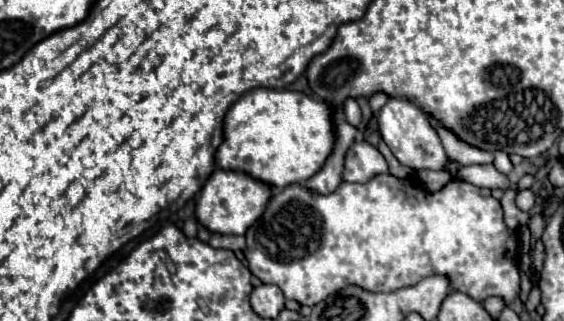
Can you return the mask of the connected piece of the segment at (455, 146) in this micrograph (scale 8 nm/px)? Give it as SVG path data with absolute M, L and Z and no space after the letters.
M430 119L432 125L438 129L438 135L442 139L442 145L446 149L446 155L454 161L458 161L460 165L464 165L464 161L468 163L490 163L494 161L494 155L492 153L486 153L486 151L478 151L470 145L462 145L462 141L458 141L454 137L454 133L446 133L446 129L442 129L434 119Z

